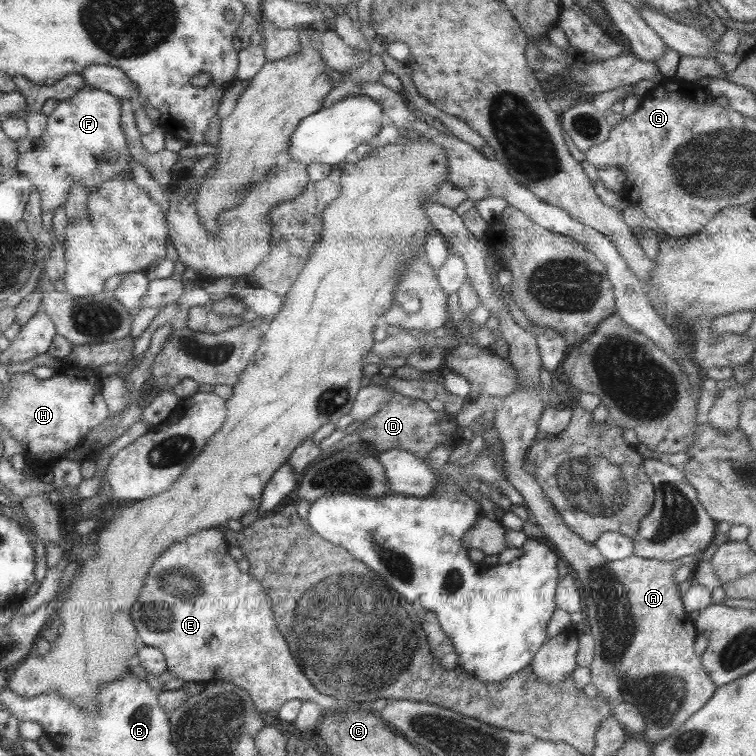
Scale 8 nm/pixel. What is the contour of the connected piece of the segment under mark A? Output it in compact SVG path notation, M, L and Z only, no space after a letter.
M426 196L422 200L422 210L429 224L445 239L448 249L461 257L465 265L466 282L477 294L479 304L485 306L493 318L497 318L498 334L509 347L506 359L517 373L519 386L515 392L503 398L500 406L492 410L491 425L495 436L501 441L501 459L507 482L521 494L530 520L539 526L544 541L565 562L579 586L586 631L594 642L592 662L587 666L590 683L598 696L605 697L611 703L631 703L641 711L645 719L643 740L652 746L667 735L674 734L716 690L700 663L699 655L693 651L693 641L699 632L683 609L679 589L682 574L675 572L675 560L662 562L630 555L606 562L594 544L584 542L564 525L533 475L521 468L527 449L535 442L539 416L546 405L537 389L541 366L536 341L531 333L511 319L501 297L493 292L493 279L485 267L488 251L484 241L475 238L465 228L463 217L455 214L454 210L440 206L434 196Z

